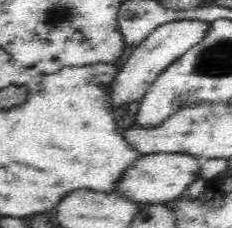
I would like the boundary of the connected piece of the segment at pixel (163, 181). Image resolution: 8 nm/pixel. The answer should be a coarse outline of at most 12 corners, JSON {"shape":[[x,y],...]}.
{"shape":[[141,155],[115,192],[134,203],[186,196],[199,158]]}

